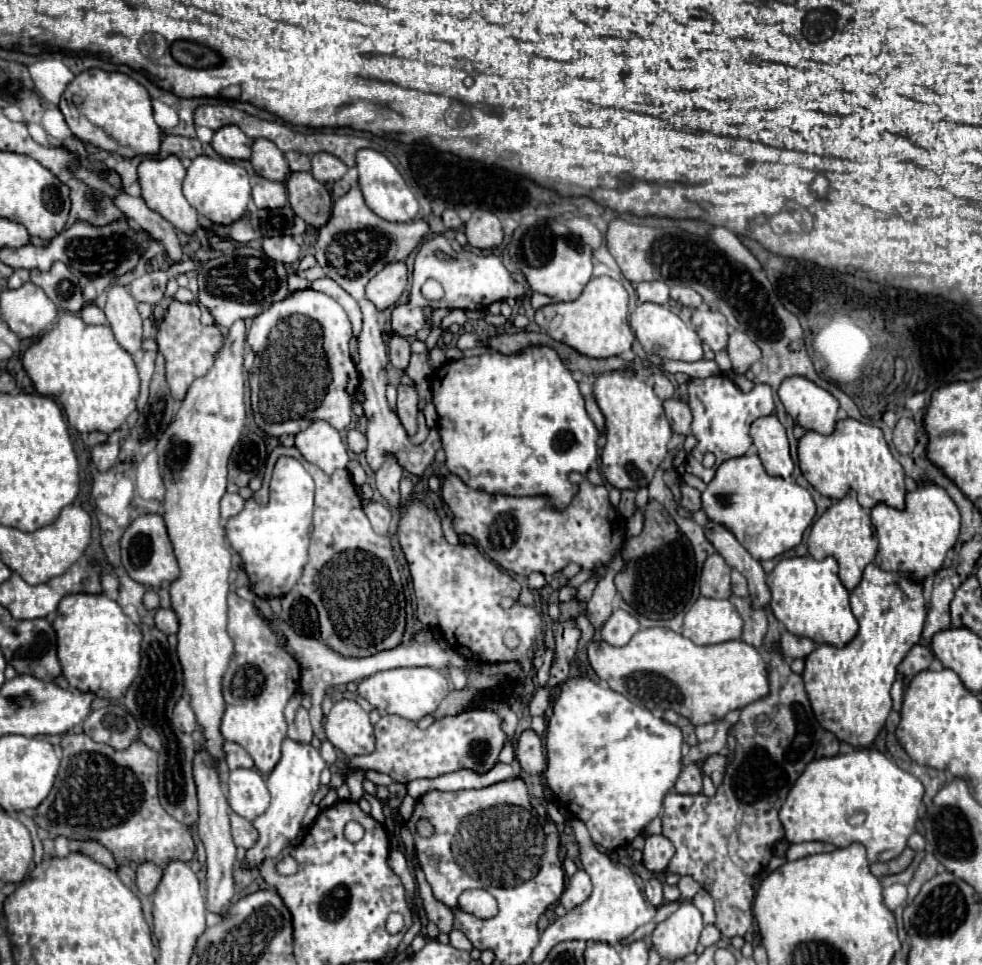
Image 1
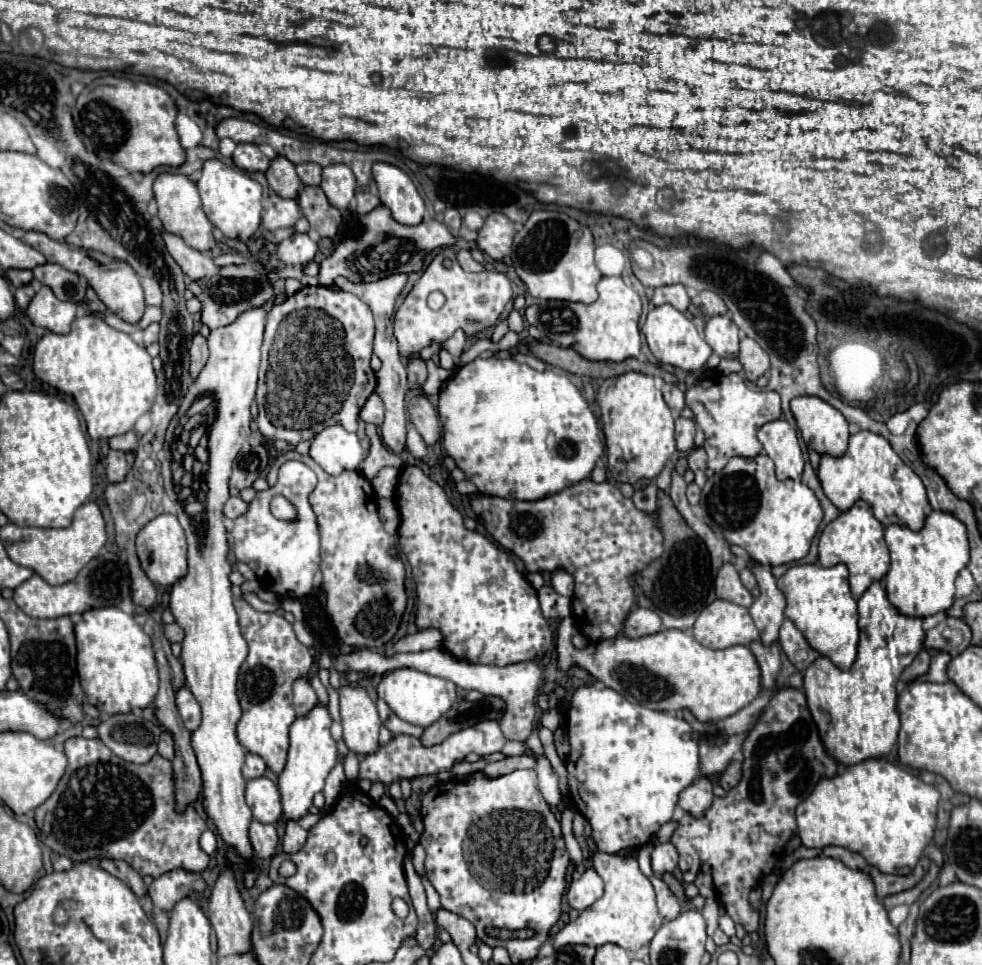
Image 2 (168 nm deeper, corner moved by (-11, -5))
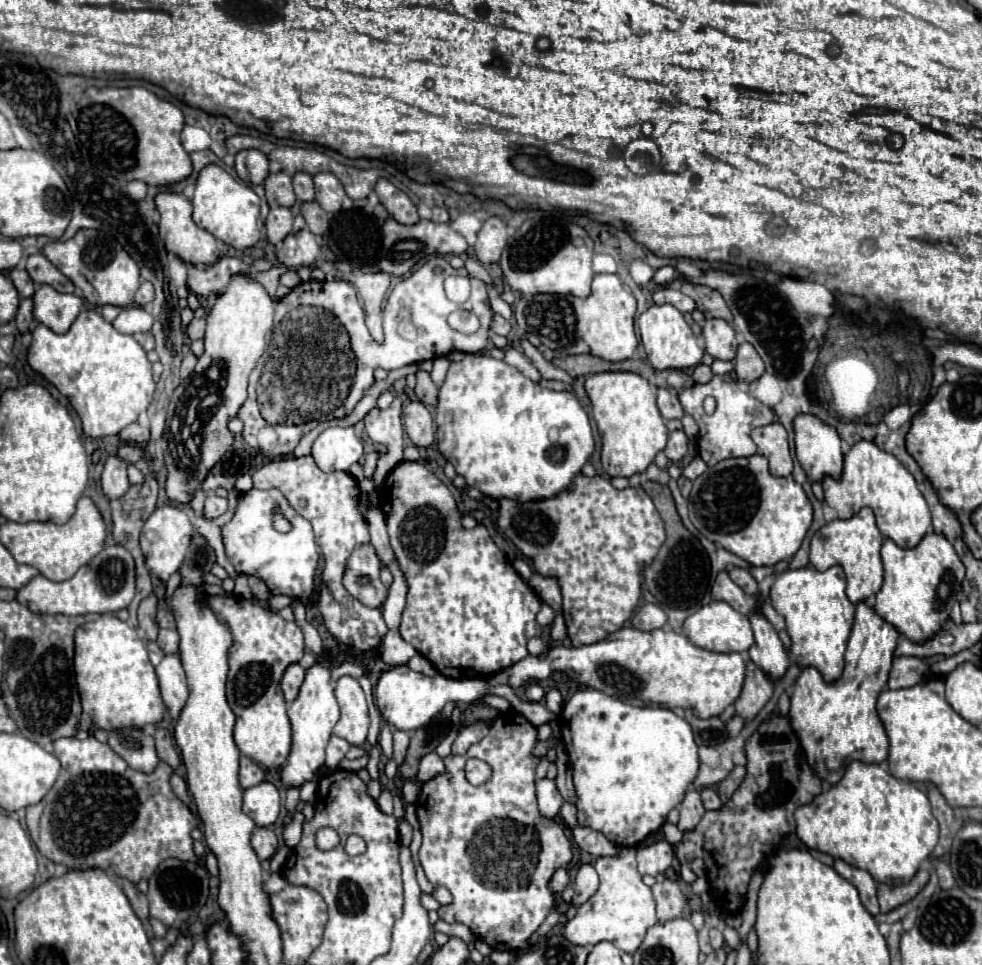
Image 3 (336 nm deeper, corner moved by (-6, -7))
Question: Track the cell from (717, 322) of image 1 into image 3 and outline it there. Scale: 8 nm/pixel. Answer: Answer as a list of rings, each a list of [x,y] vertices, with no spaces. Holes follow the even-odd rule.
[[[707,318],[703,326],[703,338],[705,338],[705,350],[717,360],[733,360],[737,350],[735,332],[729,322],[719,318]]]

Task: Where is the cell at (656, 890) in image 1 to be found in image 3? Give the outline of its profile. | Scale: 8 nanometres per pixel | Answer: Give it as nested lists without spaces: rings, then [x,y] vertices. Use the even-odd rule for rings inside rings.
[[[665,878],[665,880],[657,882],[651,890],[653,890],[655,902],[657,902],[657,918],[661,922],[681,916],[683,908],[687,906],[683,880],[669,880],[669,878]]]

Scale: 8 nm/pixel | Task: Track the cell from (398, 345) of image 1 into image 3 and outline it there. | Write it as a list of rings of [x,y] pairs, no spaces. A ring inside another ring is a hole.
[[[417,370],[417,386],[415,386],[415,394],[417,394],[417,398],[419,398],[423,404],[431,404],[431,406],[437,404],[437,394],[439,394],[439,390],[437,390],[437,386],[433,384],[429,372]]]

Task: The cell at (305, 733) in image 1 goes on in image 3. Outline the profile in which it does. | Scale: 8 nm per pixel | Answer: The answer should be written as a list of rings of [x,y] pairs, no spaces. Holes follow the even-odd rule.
[[[293,664],[293,666],[287,668],[287,672],[285,672],[283,680],[281,680],[281,688],[283,688],[287,704],[291,704],[297,698],[303,680],[305,680],[305,670],[299,664]]]

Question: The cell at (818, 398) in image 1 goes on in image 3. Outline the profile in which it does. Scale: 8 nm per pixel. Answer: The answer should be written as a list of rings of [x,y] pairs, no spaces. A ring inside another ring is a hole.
[[[797,414],[793,420],[793,428],[795,428],[795,454],[807,478],[821,480],[825,474],[839,478],[843,468],[843,452],[841,452],[841,438],[837,430],[813,414]]]

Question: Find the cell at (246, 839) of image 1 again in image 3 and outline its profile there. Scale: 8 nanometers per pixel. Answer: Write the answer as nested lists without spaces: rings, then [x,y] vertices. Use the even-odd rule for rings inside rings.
[[[255,828],[251,834],[251,844],[259,860],[269,860],[277,850],[279,840],[271,828]]]

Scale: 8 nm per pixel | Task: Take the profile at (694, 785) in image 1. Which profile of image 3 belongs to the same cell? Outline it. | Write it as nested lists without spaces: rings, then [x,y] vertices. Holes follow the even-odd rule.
[[[691,788],[685,794],[685,798],[683,798],[681,806],[679,806],[679,812],[681,812],[681,818],[679,818],[677,826],[679,826],[681,832],[693,830],[699,824],[701,816],[705,814],[705,808],[703,808],[703,802],[701,802],[701,794],[695,788]]]

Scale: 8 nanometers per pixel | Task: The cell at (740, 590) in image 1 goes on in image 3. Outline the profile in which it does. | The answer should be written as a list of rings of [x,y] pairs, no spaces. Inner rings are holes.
[[[731,568],[731,570],[729,570],[729,576],[731,576],[731,580],[733,580],[737,586],[741,586],[747,594],[751,594],[751,596],[757,594],[757,582],[755,582],[755,578],[753,578],[747,570],[743,570],[743,568]]]

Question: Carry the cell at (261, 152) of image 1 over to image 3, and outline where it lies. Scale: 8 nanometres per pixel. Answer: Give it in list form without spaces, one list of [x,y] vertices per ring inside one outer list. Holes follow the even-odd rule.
[[[285,172],[269,174],[263,182],[265,186],[265,196],[269,206],[287,206],[291,208],[295,204],[295,192],[291,184],[291,176]]]

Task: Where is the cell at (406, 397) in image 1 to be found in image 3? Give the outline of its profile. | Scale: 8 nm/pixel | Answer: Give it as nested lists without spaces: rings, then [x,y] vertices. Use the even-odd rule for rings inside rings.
[[[415,400],[403,408],[403,424],[405,424],[405,432],[409,434],[415,446],[427,448],[433,444],[435,440],[433,414],[429,412],[429,408],[423,402]]]

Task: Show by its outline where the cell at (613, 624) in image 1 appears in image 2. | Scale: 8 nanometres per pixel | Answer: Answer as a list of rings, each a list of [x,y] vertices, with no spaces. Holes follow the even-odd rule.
[[[636,608],[628,614],[624,622],[624,634],[630,638],[640,638],[648,634],[656,634],[662,630],[662,620],[654,610]]]

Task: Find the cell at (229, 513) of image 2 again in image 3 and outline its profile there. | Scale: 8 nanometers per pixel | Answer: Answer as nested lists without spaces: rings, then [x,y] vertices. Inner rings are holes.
[[[207,496],[205,500],[205,516],[207,518],[217,518],[227,510],[227,498],[219,498],[219,496]]]

